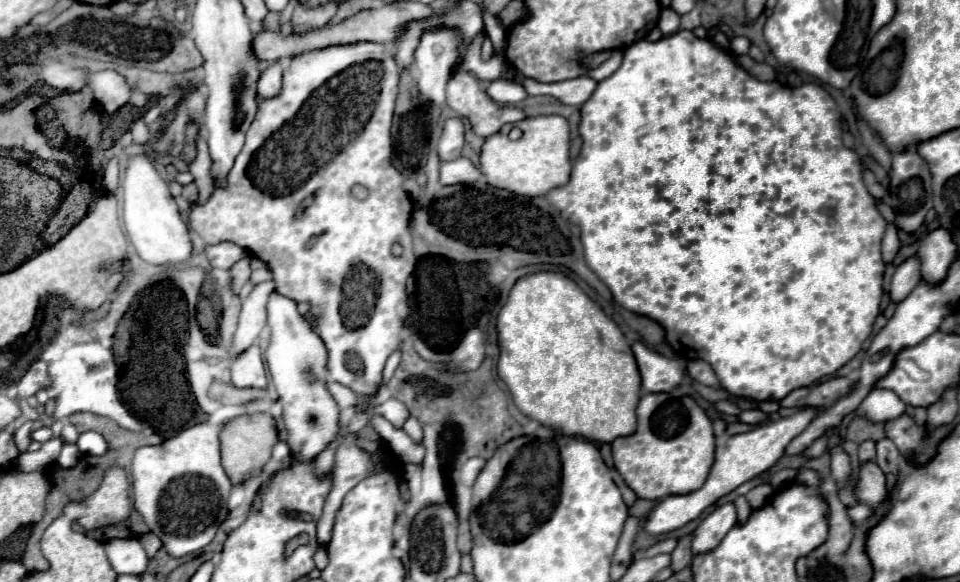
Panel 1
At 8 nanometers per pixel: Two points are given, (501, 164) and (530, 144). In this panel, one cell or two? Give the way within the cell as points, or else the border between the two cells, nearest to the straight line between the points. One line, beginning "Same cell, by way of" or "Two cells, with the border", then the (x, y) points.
Same cell, by way of (516, 154)

